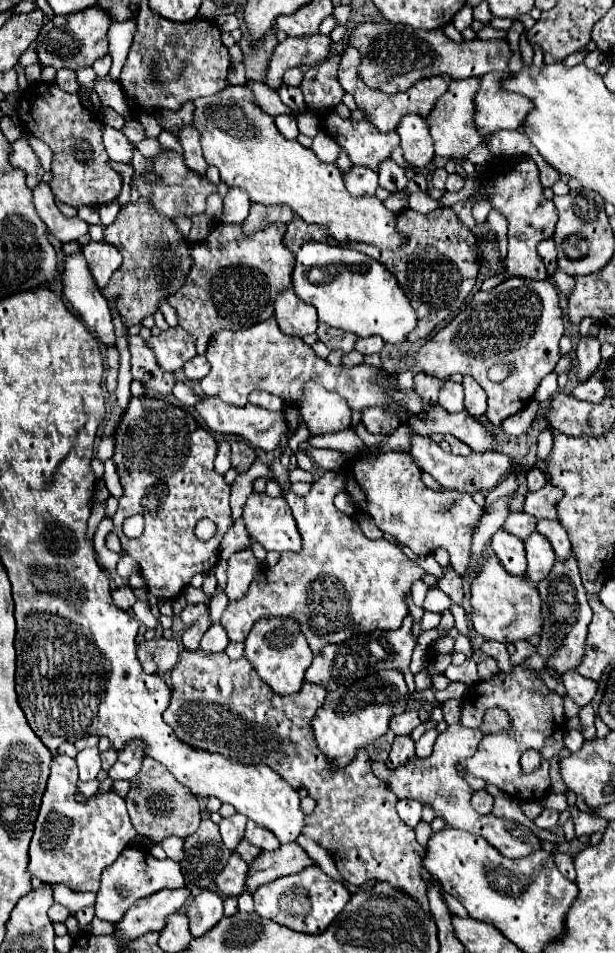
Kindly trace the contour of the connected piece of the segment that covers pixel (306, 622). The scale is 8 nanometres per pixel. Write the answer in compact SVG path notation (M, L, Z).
M326 471L312 485L306 497L296 497L292 491L284 491L284 499L288 501L298 531L302 535L302 549L298 553L282 553L280 561L274 567L258 571L244 599L226 607L220 623L224 625L230 641L244 641L258 619L292 617L300 625L300 631L306 637L312 653L318 655L318 651L322 651L322 647L330 643L344 643L354 635L368 633L368 621L380 621L380 631L398 629L402 625L404 615L408 615L406 597L412 583L422 577L424 569L408 559L398 545L386 539L368 539L352 517L338 511L334 505L334 497L342 491L346 491L346 475L340 471Z

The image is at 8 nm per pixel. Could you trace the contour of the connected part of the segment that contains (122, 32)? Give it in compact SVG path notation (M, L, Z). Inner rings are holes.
M124 21L124 23L112 23L108 29L108 43L110 43L110 55L112 55L112 69L110 79L118 83L122 75L122 67L126 63L126 55L132 45L132 35L136 29L136 21Z

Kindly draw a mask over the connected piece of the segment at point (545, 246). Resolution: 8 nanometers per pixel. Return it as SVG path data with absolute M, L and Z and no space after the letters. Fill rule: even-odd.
M546 239L542 241L542 245L538 245L538 253L548 269L548 275L554 275L558 265L556 265L556 247L554 247L554 241L552 239Z

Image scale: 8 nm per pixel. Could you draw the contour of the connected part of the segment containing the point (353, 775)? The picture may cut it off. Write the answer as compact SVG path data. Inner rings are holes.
M202 649L182 651L170 677L172 699L164 721L182 743L198 751L220 753L234 763L268 765L294 789L306 787L318 805L302 833L332 855L342 877L356 887L368 879L386 881L394 889L414 895L422 903L422 911L430 915L426 883L420 877L424 847L398 817L398 797L372 773L366 749L358 751L346 767L328 771L330 761L314 743L310 721L326 699L324 687L306 681L296 695L280 697L266 687L244 657L232 661L224 651L206 653Z

